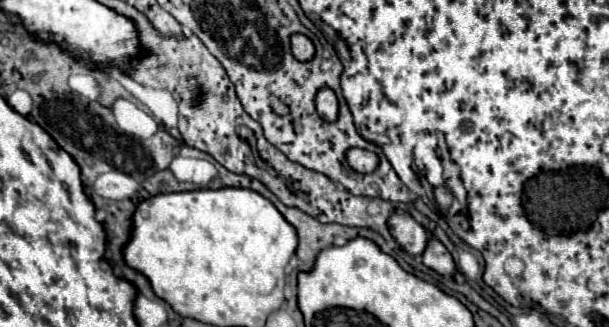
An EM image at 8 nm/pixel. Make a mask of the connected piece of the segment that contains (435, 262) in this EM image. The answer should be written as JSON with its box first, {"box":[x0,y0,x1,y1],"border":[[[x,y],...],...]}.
{"box":[423,238,457,276],"border":[[[437,238],[429,240],[423,252],[423,264],[441,276],[453,276],[457,272],[453,256],[447,252],[447,248]]]}

